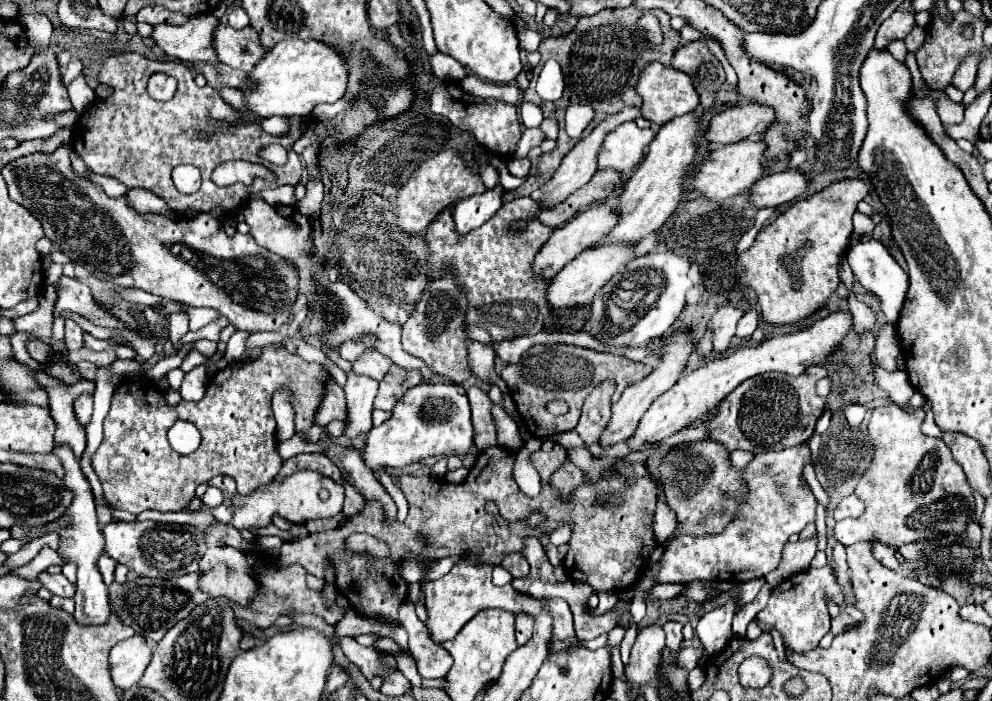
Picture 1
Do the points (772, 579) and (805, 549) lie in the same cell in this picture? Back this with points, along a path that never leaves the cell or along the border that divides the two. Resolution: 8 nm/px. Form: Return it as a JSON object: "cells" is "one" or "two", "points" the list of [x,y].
{"cells":"one","points":[[792,563]]}

